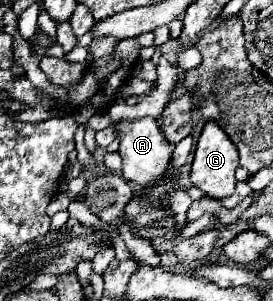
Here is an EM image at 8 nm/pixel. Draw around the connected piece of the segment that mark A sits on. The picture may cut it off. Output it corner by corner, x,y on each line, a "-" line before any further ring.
143,117
143,119
135,119
135,121
121,121
117,125
117,131
119,131
119,155
123,157
123,167
121,167
123,177
127,181
139,183
143,187
153,183
153,179
161,179
167,171
173,147
165,141
161,129
157,127
157,121
153,117

